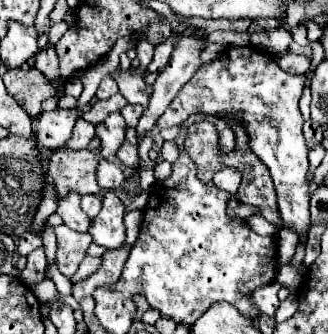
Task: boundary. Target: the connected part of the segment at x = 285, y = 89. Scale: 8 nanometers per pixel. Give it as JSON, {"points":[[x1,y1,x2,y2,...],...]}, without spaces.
{"points":[[228,48,218,58,202,64,194,78,178,92,156,126,176,126,196,112,218,118,234,118,242,122,248,134,252,152,266,164,278,196,282,220,304,234,310,228,310,198,308,198,308,148,302,134,302,114,298,100,304,88,304,76,294,76,256,48]]}

